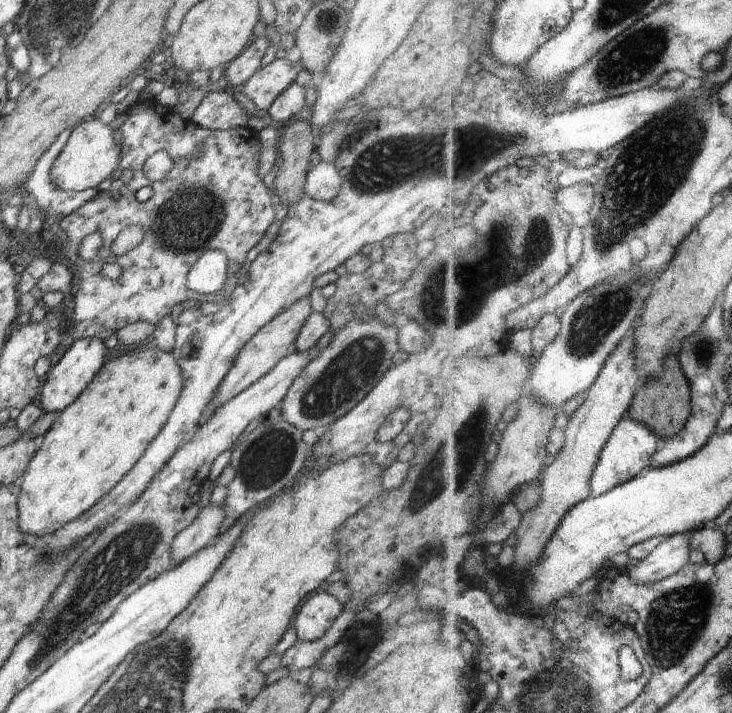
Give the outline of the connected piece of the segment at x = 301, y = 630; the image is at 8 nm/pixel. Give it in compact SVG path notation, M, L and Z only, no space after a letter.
M320 592L310 596L293 617L292 627L298 640L322 640L343 610L338 600L328 593Z

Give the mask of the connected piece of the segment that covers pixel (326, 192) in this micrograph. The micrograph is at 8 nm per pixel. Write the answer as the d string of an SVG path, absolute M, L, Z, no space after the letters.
M320 160L312 170L307 172L304 191L310 198L330 202L338 196L342 188L342 176L333 164Z

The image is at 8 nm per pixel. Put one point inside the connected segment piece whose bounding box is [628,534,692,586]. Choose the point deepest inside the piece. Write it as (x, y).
(672, 556)

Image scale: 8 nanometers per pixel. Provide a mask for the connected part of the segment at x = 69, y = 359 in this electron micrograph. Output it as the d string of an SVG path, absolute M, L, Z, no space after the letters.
M96 336L83 337L77 339L66 354L60 358L60 361L52 370L49 370L46 382L40 387L42 395L42 409L46 413L60 413L64 411L70 404L80 397L80 394L90 385L90 382L100 373L100 368L105 364L104 356L106 354L106 346L104 342Z

